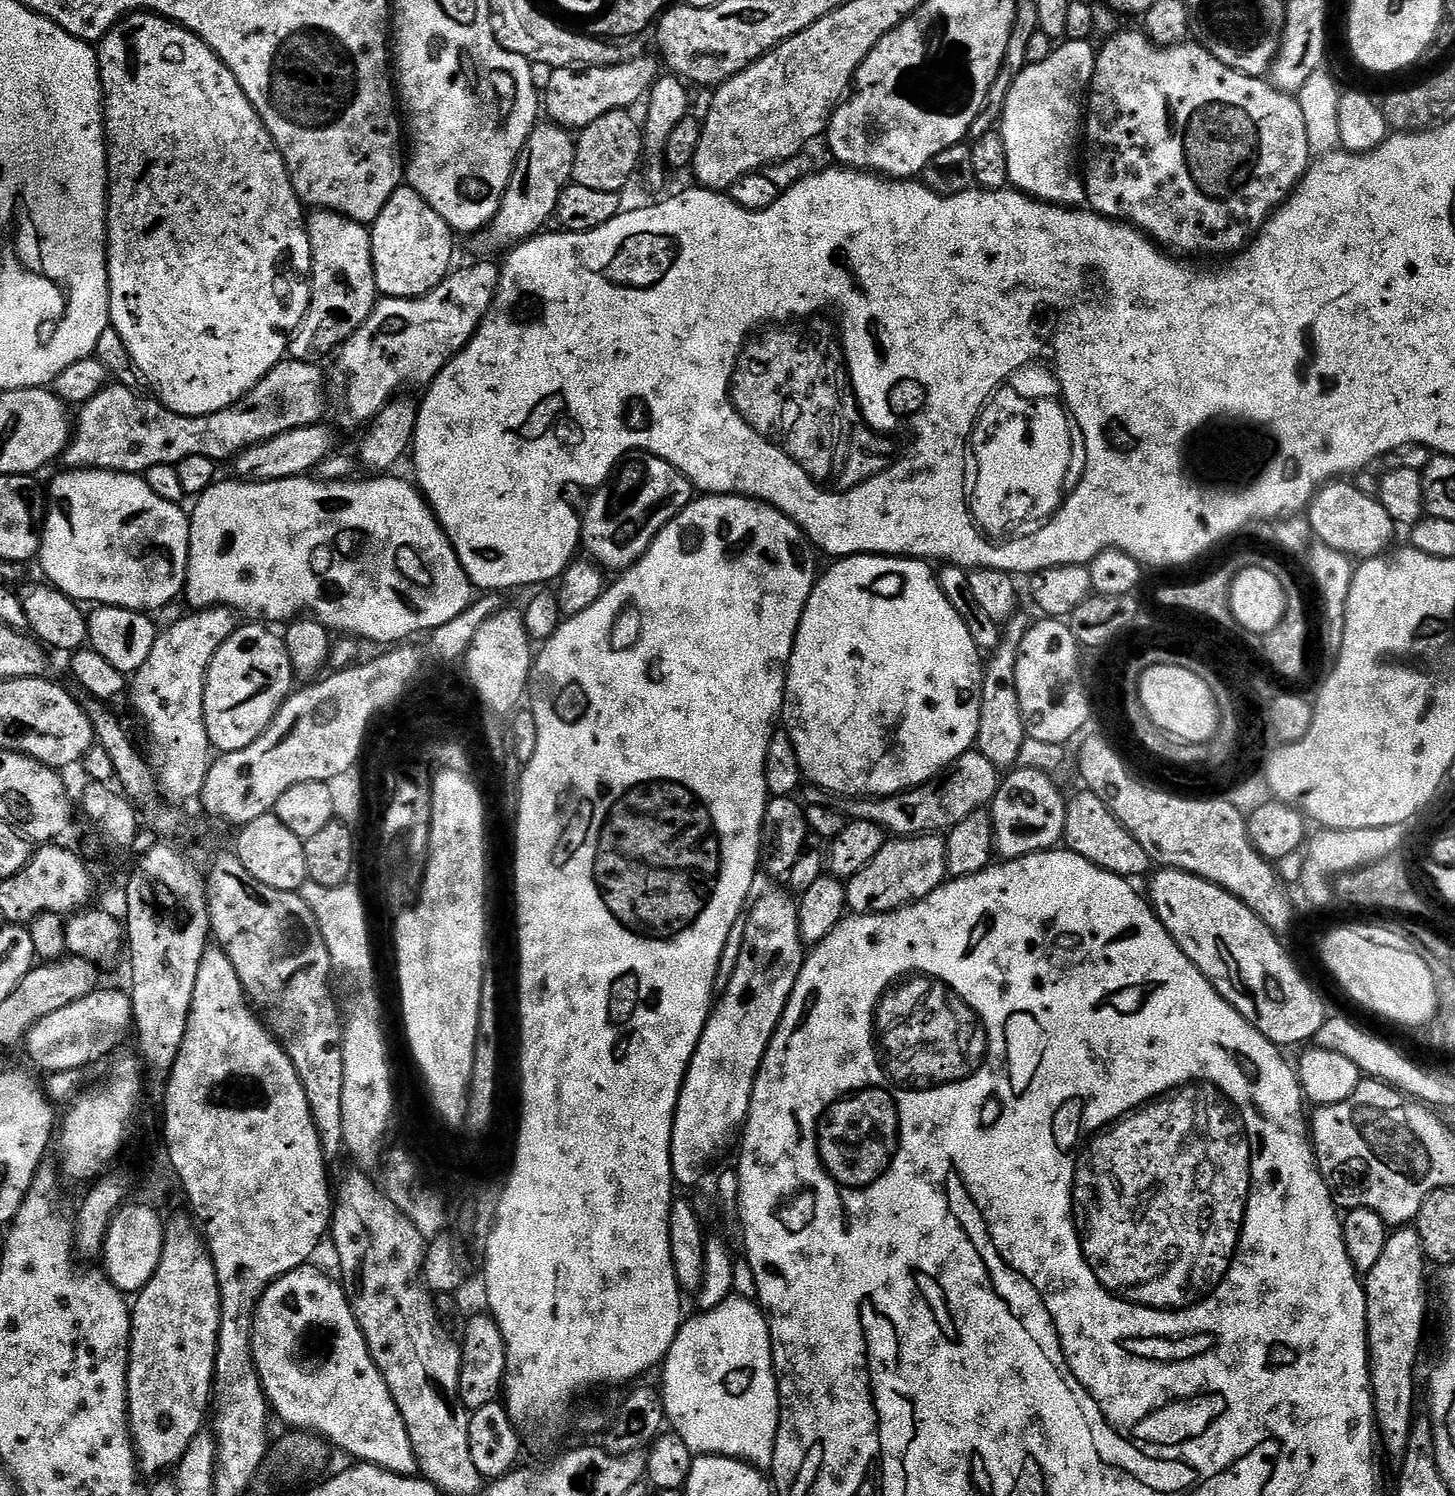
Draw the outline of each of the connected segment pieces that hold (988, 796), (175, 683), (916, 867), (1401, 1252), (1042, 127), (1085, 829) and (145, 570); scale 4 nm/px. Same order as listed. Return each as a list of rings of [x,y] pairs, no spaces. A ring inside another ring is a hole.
[[[973,750],[960,757],[955,765],[956,773],[941,786],[937,792],[932,792],[913,812],[907,812],[904,808],[899,808],[896,802],[884,802],[880,808],[879,819],[881,821],[889,820],[894,827],[912,828],[915,825],[917,829],[928,830],[934,824],[944,828],[951,829],[952,825],[960,824],[965,816],[971,810],[981,806],[991,805],[992,799],[996,797],[996,792],[1000,789],[1001,773],[992,765],[990,760],[983,756],[979,750]]]
[[[227,606],[202,608],[176,620],[168,629],[161,631],[156,637],[153,650],[140,669],[131,677],[132,702],[137,712],[148,726],[152,742],[150,763],[152,771],[161,789],[164,788],[178,800],[188,800],[199,795],[204,785],[204,778],[214,759],[214,745],[208,738],[208,727],[204,724],[204,675],[208,663],[220,643],[233,632],[236,627],[235,613]]]
[[[916,834],[913,840],[892,840],[881,843],[880,848],[864,865],[860,872],[851,877],[846,884],[846,902],[856,914],[867,913],[871,908],[883,907],[891,892],[899,890],[903,884],[912,884],[915,880],[925,880],[928,886],[936,886],[945,879],[948,849],[946,840],[932,834]]]
[[[1400,1226],[1389,1235],[1384,1244],[1378,1262],[1363,1277],[1364,1297],[1368,1303],[1368,1350],[1370,1353],[1370,1395],[1371,1415],[1376,1418],[1376,1428],[1384,1439],[1384,1448],[1388,1452],[1409,1451],[1408,1434],[1412,1430],[1412,1366],[1414,1350],[1418,1346],[1422,1332],[1422,1312],[1424,1310],[1424,1276],[1426,1257],[1420,1235],[1415,1227]]]
[[[1065,39],[1062,42],[1053,47],[1045,60],[1037,64],[1027,63],[1014,77],[1005,96],[998,131],[1006,150],[1008,184],[1034,200],[1075,209],[1086,200],[1082,176],[1078,171],[1078,145],[1082,140],[1082,95],[1092,83],[1098,52],[1095,47],[1092,48],[1089,39]]]
[[[1090,790],[1083,791],[1073,800],[1071,797],[1067,801],[1068,813],[1063,843],[1068,851],[1077,852],[1079,856],[1094,862],[1099,868],[1116,872],[1125,878],[1145,875],[1150,867],[1150,861],[1138,838],[1134,838],[1134,834],[1130,834],[1130,830],[1122,826],[1122,822],[1110,811],[1106,802],[1102,802],[1102,798],[1098,798]]]
[[[73,467],[70,472],[60,472],[52,480],[48,488],[48,513],[44,516],[44,530],[40,539],[38,562],[44,567],[44,572],[55,587],[59,588],[65,596],[73,601],[94,600],[103,605],[114,605],[120,608],[128,608],[130,611],[155,614],[159,608],[164,608],[175,596],[178,596],[178,572],[185,569],[188,554],[188,530],[186,527],[186,512],[180,504],[166,502],[166,498],[158,498],[154,490],[146,483],[143,475],[130,472],[120,472],[102,467]]]

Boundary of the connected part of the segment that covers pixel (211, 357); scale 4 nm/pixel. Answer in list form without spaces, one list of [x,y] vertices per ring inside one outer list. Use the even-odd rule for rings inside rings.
[[[136,14],[131,17],[132,24],[136,29],[130,34],[122,34],[118,30],[113,31],[104,37],[98,48],[100,58],[100,81],[104,84],[104,94],[106,97],[106,140],[110,147],[107,149],[108,175],[110,177],[110,207],[108,210],[108,289],[110,290],[110,310],[108,318],[111,327],[116,328],[121,336],[129,358],[138,370],[154,387],[157,388],[159,399],[173,411],[181,412],[186,416],[208,416],[211,412],[217,412],[222,408],[228,408],[235,400],[248,393],[256,383],[263,378],[269,370],[281,360],[285,359],[284,352],[290,348],[290,336],[288,332],[295,333],[301,327],[302,321],[308,314],[308,306],[312,303],[312,286],[310,277],[312,275],[312,247],[308,237],[308,226],[306,223],[305,205],[302,203],[295,187],[290,169],[285,161],[284,153],[280,150],[280,145],[272,138],[269,125],[265,117],[261,115],[255,104],[249,100],[248,95],[242,90],[242,86],[236,81],[236,75],[221,62],[216,51],[194,32],[189,32],[187,28],[180,27],[179,24],[159,15],[159,14]],[[124,46],[138,46],[138,52],[124,52]]]

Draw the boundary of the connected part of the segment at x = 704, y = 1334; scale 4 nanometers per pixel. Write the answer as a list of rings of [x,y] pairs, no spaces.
[[[729,1294],[713,1303],[709,1312],[692,1316],[689,1320],[687,1317],[681,1323],[662,1361],[662,1412],[664,1410],[672,1423],[671,1431],[680,1436],[694,1454],[731,1456],[733,1460],[742,1460],[764,1470],[772,1463],[776,1430],[780,1425],[777,1413],[767,1412],[764,1408],[777,1403],[778,1389],[776,1371],[772,1369],[772,1339],[768,1333],[768,1320],[761,1312],[759,1303],[749,1300]]]

